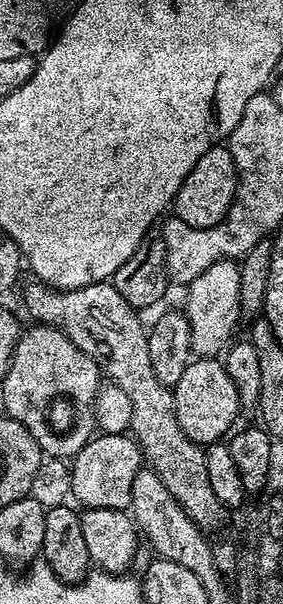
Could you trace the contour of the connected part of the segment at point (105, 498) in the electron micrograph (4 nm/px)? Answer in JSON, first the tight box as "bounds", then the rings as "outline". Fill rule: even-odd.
{"bounds":[70,435,143,509],"outline":[[[96,435],[70,461],[71,491],[74,499],[79,499],[83,508],[126,509],[131,503],[133,482],[143,463],[143,453],[130,435]]]}

